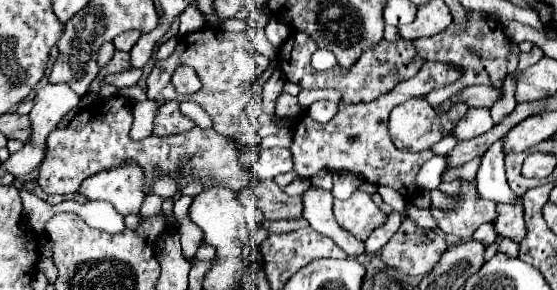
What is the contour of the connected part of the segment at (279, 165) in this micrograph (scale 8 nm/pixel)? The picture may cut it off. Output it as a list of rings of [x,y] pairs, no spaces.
[[[274,147],[260,151],[260,157],[252,165],[258,179],[274,179],[276,175],[292,171],[292,151],[286,147]]]

